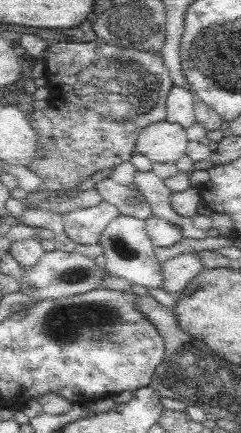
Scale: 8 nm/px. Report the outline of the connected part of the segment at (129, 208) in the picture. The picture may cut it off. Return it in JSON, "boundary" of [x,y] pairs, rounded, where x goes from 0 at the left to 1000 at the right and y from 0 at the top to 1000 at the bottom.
{"boundary":[[[461,411],[427,413],[390,430],[427,462],[490,480],[498,494],[539,497],[606,510],[635,494],[635,480],[573,436],[506,430]]]}

